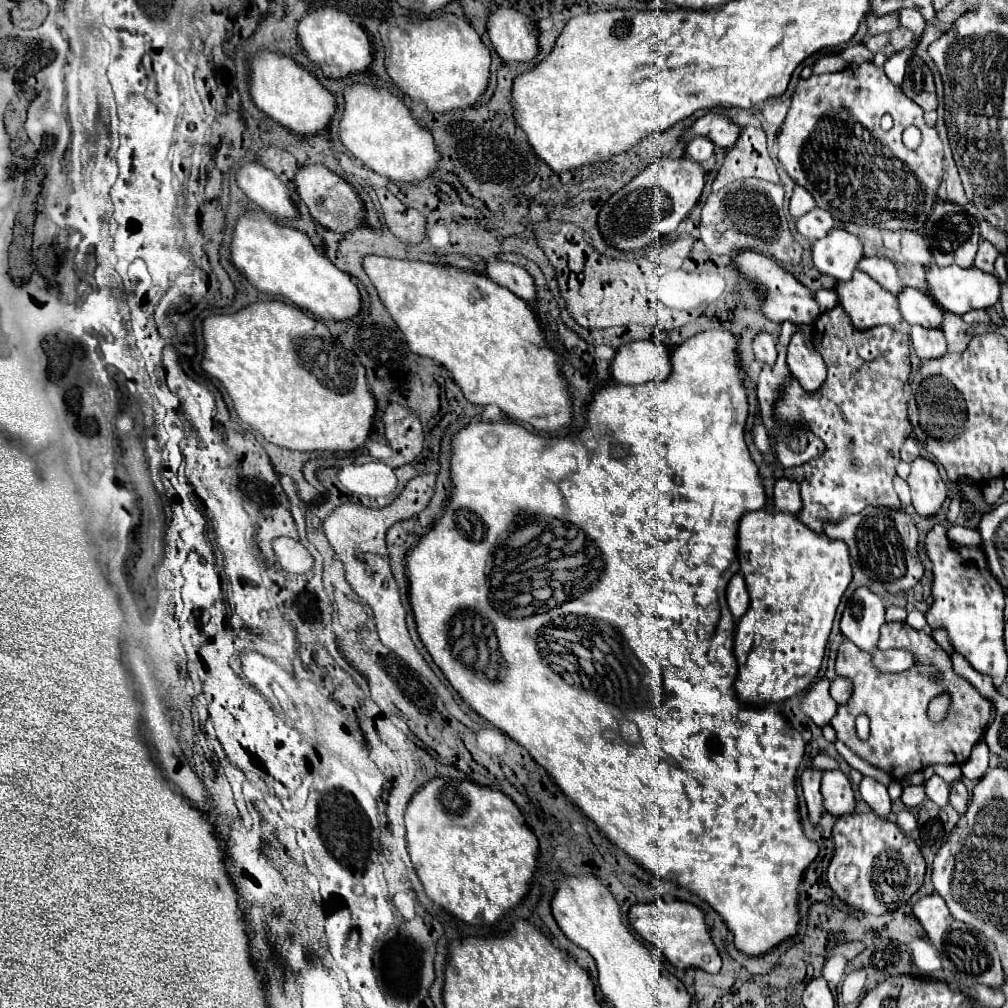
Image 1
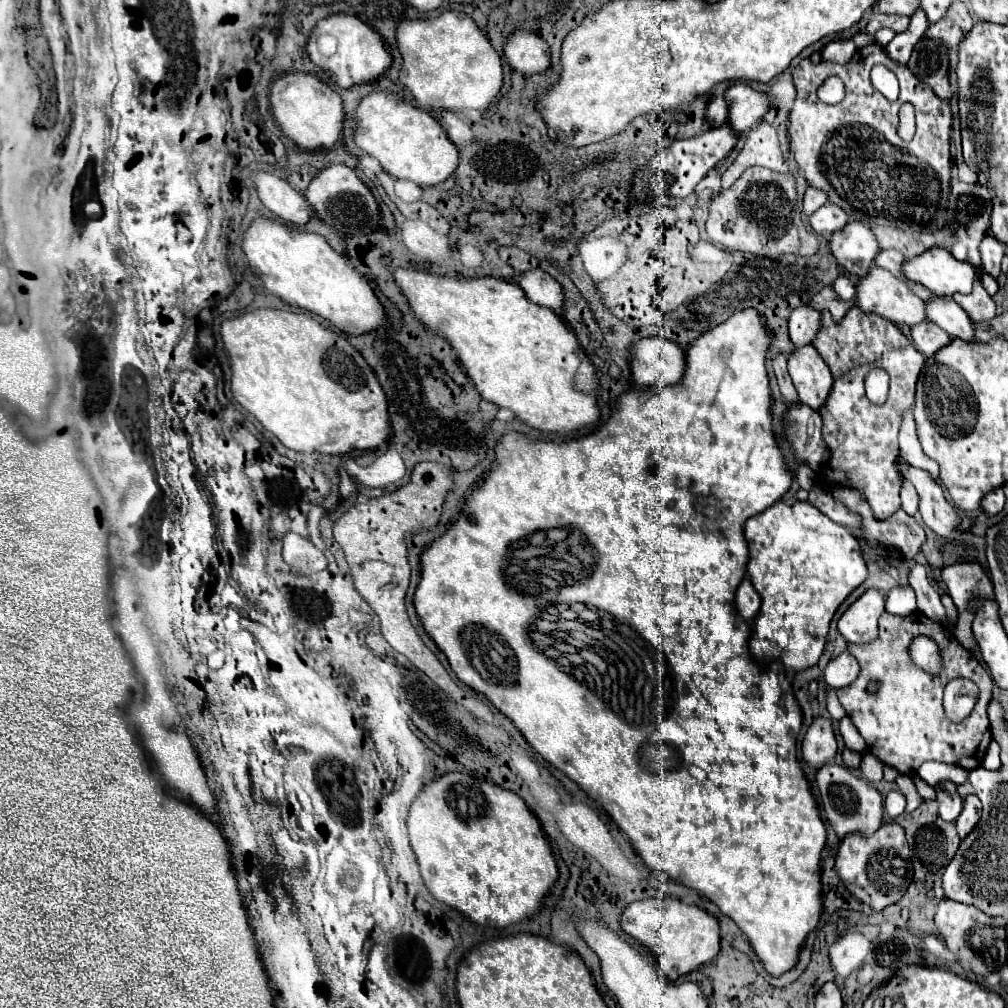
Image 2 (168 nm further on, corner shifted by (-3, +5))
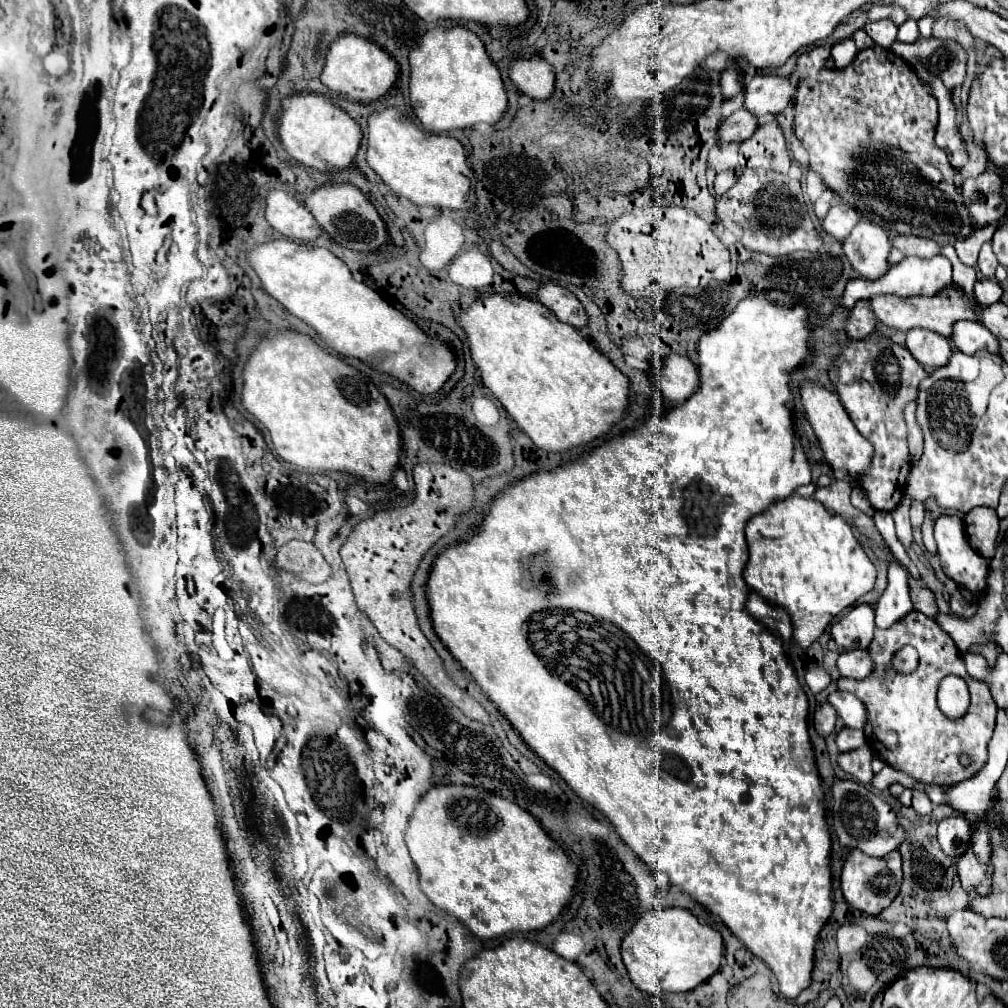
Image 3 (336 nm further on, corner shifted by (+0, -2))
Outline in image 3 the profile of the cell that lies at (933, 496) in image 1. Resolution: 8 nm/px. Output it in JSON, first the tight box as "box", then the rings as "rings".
{"box":[935,515,987,593],"rings":[[[939,515],[935,521],[935,543],[947,577],[971,593],[981,593],[987,585],[987,561],[969,545],[963,519]]]}

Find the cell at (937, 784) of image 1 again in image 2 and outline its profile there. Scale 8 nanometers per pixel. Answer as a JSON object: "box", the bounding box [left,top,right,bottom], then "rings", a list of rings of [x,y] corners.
{"box":[936,786,962,822],"rings":[[[954,786],[936,788],[936,802],[940,806],[940,818],[946,822],[956,822],[962,812],[962,798],[958,796]]]}

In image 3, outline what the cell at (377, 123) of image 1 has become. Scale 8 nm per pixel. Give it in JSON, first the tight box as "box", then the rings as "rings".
{"box":[365,107,475,209],"rings":[[[387,107],[369,117],[369,145],[365,155],[369,167],[395,191],[399,197],[407,197],[415,205],[431,205],[437,209],[471,209],[475,203],[473,171],[467,167],[465,147],[447,135],[435,135],[423,131],[411,119],[401,115],[395,107]]]}

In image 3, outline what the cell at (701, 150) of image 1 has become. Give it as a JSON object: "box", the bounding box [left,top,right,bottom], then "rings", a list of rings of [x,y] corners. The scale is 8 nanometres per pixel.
{"box":[721,69,743,99],"rings":[[[725,69],[723,75],[721,75],[721,95],[725,99],[731,99],[733,95],[739,95],[743,91],[743,85],[741,85],[741,75],[737,69]]]}

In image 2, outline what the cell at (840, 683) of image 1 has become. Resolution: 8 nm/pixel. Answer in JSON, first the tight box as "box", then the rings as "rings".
{"box":[824,650,860,688],"rings":[[[844,650],[840,656],[836,656],[836,658],[826,666],[824,678],[826,678],[826,682],[828,682],[832,688],[842,688],[842,686],[852,684],[852,682],[858,678],[858,672],[860,672],[858,660],[856,660],[848,650]]]}

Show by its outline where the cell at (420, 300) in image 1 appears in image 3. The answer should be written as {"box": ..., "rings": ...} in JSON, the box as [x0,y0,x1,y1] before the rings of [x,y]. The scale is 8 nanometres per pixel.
{"box":[455,293,627,451],"rings":[[[491,293],[481,295],[467,307],[455,309],[457,323],[467,335],[471,359],[479,369],[481,383],[505,407],[509,417],[523,429],[531,441],[545,451],[565,451],[597,439],[617,423],[627,405],[627,379],[617,371],[603,353],[595,349],[577,329],[561,323],[539,301],[517,295]]]}

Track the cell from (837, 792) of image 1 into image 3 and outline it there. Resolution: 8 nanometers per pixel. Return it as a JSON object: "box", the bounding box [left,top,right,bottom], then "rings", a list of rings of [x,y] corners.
{"box":[831,779,905,857],"rings":[[[835,779],[831,785],[831,827],[843,847],[859,849],[869,857],[883,857],[897,849],[905,839],[905,831],[895,811],[865,785],[849,779]]]}

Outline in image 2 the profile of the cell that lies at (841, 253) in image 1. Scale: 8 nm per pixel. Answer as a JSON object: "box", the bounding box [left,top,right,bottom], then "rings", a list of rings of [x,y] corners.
{"box":[830,220,880,278],"rings":[[[852,220],[848,226],[844,226],[844,230],[832,234],[830,248],[838,264],[858,278],[870,272],[874,258],[880,252],[872,228],[860,220]]]}

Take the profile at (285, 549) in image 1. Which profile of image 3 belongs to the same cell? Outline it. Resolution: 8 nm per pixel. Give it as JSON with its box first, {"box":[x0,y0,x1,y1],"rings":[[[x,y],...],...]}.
{"box":[277,541,331,583],"rings":[[[289,541],[277,553],[277,567],[293,573],[307,583],[323,583],[331,575],[331,567],[313,543]]]}

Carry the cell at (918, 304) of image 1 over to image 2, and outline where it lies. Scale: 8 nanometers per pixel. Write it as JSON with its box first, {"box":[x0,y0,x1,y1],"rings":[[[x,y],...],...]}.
{"box":[926,298,974,342],"rings":[[[934,298],[926,302],[926,316],[930,322],[946,330],[952,338],[974,342],[974,322],[970,320],[970,316],[966,316],[964,308],[954,300]]]}

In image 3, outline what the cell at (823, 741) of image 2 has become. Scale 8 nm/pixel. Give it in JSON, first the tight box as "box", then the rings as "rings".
{"box":[813,701,837,739],"rings":[[[827,701],[821,703],[817,707],[817,711],[815,711],[815,717],[813,717],[813,725],[815,725],[817,735],[823,737],[823,739],[827,739],[833,733],[833,729],[835,729],[835,719],[837,717],[835,717],[833,707]]]}

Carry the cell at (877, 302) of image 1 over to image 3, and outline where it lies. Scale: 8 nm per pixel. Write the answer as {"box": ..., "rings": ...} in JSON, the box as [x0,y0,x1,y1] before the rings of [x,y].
{"box":[869,287,973,337],"rings":[[[953,287],[943,289],[935,297],[897,297],[897,295],[877,295],[871,297],[869,303],[873,305],[873,313],[877,313],[879,321],[897,331],[909,331],[915,327],[923,327],[935,331],[943,337],[951,335],[951,325],[959,319],[973,319],[973,311],[967,305],[967,295],[955,291]]]}

